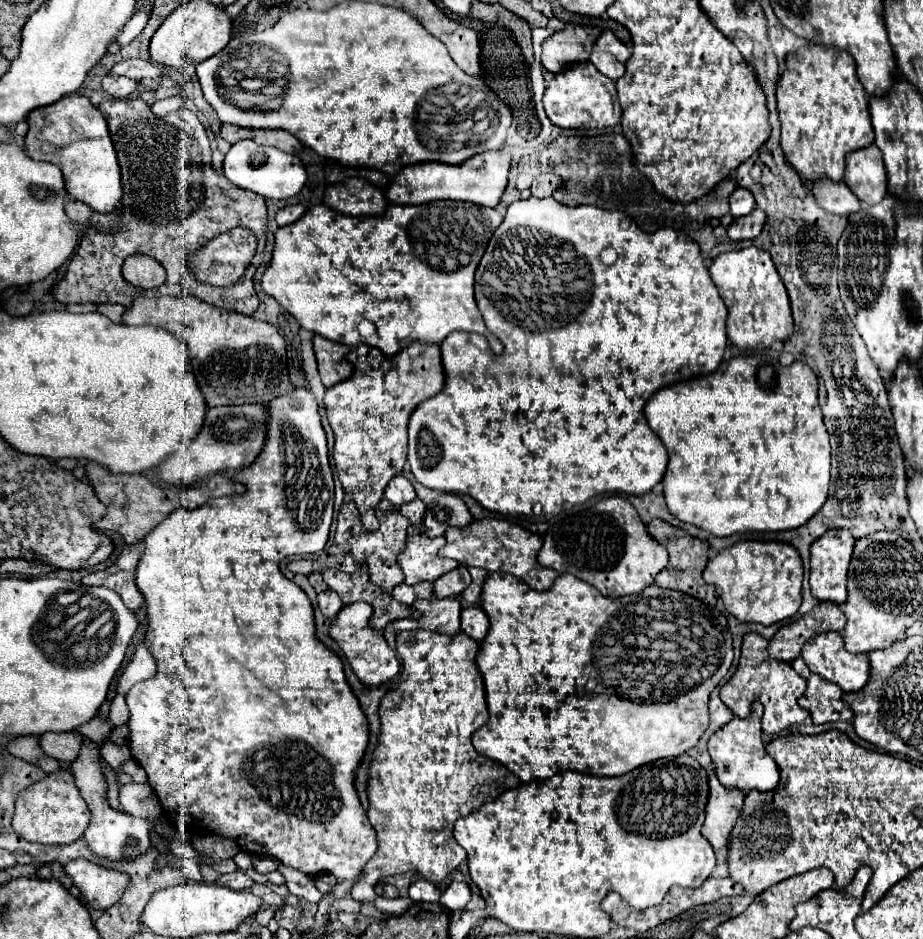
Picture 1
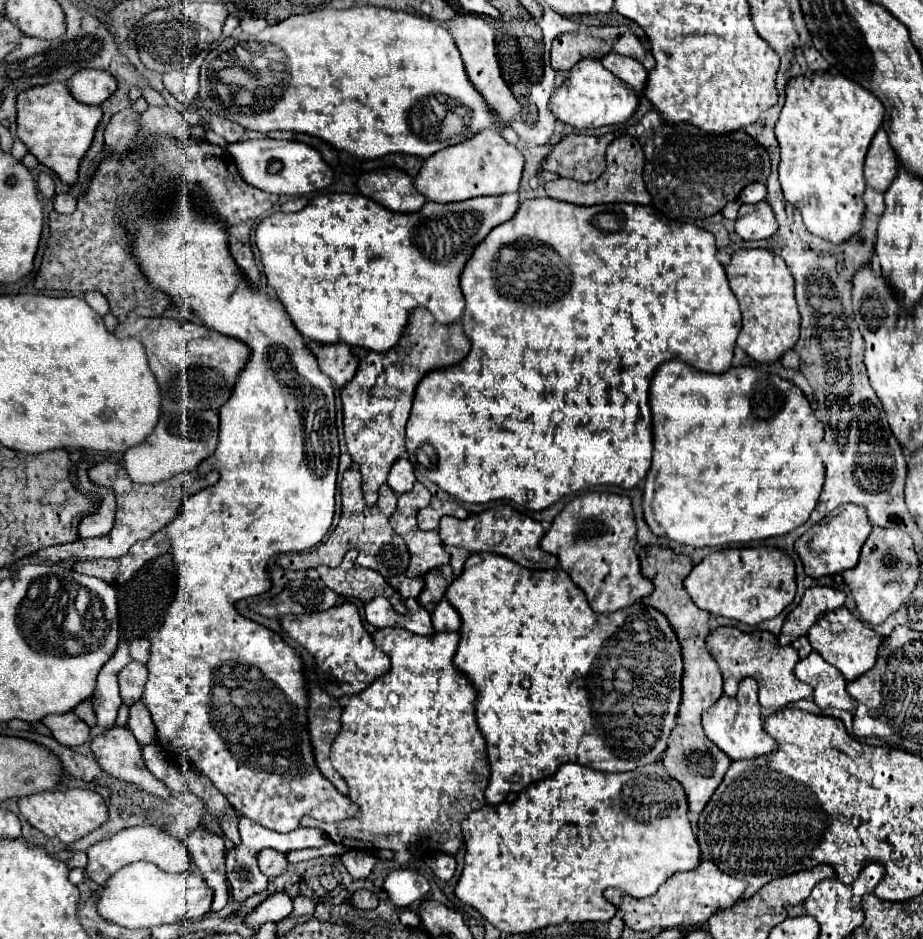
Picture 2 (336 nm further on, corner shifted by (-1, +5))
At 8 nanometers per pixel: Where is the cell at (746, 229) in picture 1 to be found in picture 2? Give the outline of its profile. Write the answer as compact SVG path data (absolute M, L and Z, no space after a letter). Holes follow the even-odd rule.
M766 201L740 207L738 219L736 219L736 233L742 239L746 241L768 239L776 231L778 231L778 223L772 213L772 207Z

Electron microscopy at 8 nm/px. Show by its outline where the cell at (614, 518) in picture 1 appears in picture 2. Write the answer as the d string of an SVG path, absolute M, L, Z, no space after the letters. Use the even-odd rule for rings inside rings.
M602 491L572 499L554 519L540 543L542 551L558 557L560 567L584 591L596 613L614 613L650 595L654 585L642 579L636 555L636 523L630 499Z

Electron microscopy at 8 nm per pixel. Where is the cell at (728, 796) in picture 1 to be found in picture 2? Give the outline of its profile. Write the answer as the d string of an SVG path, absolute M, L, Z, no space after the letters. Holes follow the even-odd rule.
M640 547L638 557L640 557L642 575L654 583L652 595L648 595L642 603L666 615L682 647L682 661L684 661L682 703L678 707L676 725L668 737L668 747L664 751L662 763L666 771L684 787L684 793L688 797L688 811L692 817L696 817L702 813L710 795L716 791L726 769L730 767L728 755L704 735L702 721L700 721L702 709L714 705L722 695L722 675L704 645L704 639L710 633L710 613L698 609L682 585L688 573L692 571L692 563L688 555L676 555L662 547Z

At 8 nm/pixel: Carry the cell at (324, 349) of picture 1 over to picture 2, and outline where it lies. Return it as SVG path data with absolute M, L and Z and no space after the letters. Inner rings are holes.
M310 343L310 349L316 355L320 369L332 379L336 387L344 387L356 375L358 359L350 353L348 345L336 343L336 345L324 347L318 343Z

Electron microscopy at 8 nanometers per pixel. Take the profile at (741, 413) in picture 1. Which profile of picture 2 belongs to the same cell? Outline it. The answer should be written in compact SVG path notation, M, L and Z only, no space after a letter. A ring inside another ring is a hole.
M672 359L666 365L658 367L658 371L654 373L654 379L650 383L648 405L650 405L650 413L652 413L654 453L652 453L650 471L644 479L642 511L644 511L644 521L648 523L648 527L654 535L680 543L680 545L712 547L712 545L724 545L724 543L746 543L746 541L760 541L760 539L768 539L768 537L786 535L788 531L794 531L796 527L806 523L806 519L810 517L810 513L814 511L814 507L820 499L820 491L824 485L824 465L818 455L818 443L824 439L824 425L812 413L808 399L794 383L782 379L776 373L764 373L764 371L758 371L752 367L732 367L726 373L714 375L714 373L698 371L680 359ZM756 405L768 407L768 413L766 413L766 409L758 411Z

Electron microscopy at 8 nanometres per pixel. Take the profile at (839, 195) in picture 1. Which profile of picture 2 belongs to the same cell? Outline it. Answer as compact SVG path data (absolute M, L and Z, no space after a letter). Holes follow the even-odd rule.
M872 187L866 189L866 195L864 195L864 203L868 207L870 213L876 213L876 215L882 215L884 213L884 195Z

